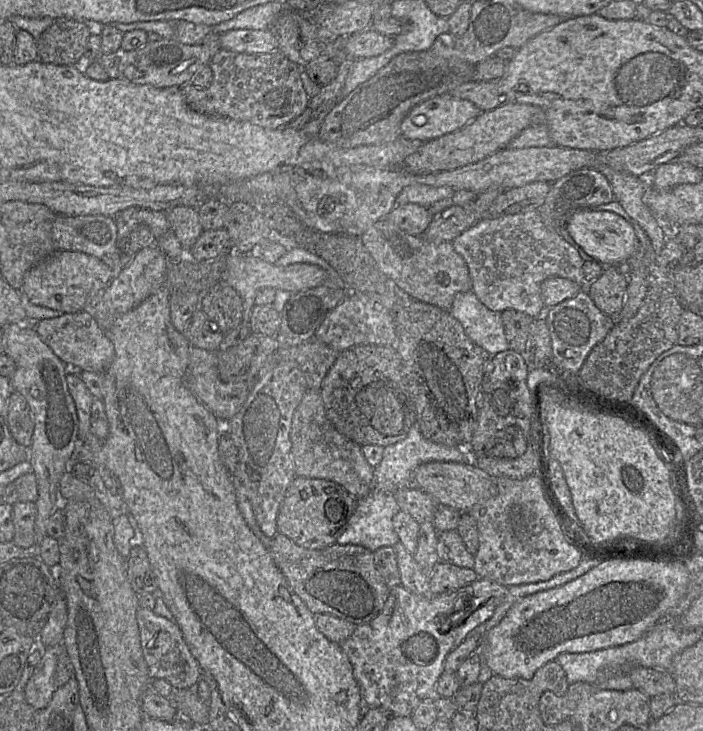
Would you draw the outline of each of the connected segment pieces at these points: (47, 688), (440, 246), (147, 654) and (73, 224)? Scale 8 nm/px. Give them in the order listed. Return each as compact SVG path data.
M63 643L42 648L42 657L27 683L22 686L26 701L36 709L45 708L52 699L55 687L55 671Z
M387 218L375 222L360 236L360 239L376 261L380 271L412 298L435 305L444 311L450 311L453 301L459 293L472 291L472 280L468 266L463 257L455 251L452 242L428 242L422 236L414 236L404 232Z
M140 605L136 619L141 648L151 679L165 679L174 688L195 688L195 684L202 678L202 670L174 620L157 615L153 610Z
M57 215L52 226L56 250L79 251L102 259L118 253L115 219L103 215Z

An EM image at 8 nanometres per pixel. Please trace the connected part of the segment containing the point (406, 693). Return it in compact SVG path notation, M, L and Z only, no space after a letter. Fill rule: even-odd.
M478 578L476 581L459 590L444 594L436 594L430 598L415 594L403 585L391 587L388 599L381 613L372 621L355 626L353 633L341 643L341 646L353 667L354 677L359 684L364 706L382 708L392 715L411 715L426 696L434 694L437 682L445 672L445 660L448 654L457 648L475 628L487 622L493 616L497 607L505 600L507 591L508 587L500 585L487 578ZM469 608L470 612L473 612L468 619L459 625L453 625L451 622L451 616L457 612L468 611Z

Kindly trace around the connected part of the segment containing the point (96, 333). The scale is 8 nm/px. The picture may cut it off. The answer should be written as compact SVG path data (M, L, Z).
M90 311L61 314L55 318L32 323L41 340L70 369L102 373L114 358L113 343L105 331L98 326Z

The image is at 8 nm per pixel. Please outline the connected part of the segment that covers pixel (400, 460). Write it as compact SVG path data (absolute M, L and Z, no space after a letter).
M416 422L405 439L384 447L383 458L374 468L373 489L365 498L358 499L356 511L348 529L338 539L338 544L361 545L373 552L385 546L394 546L400 539L393 527L393 517L401 509L395 493L412 485L412 474L421 464L427 462L472 463L469 447L449 447L426 439Z

